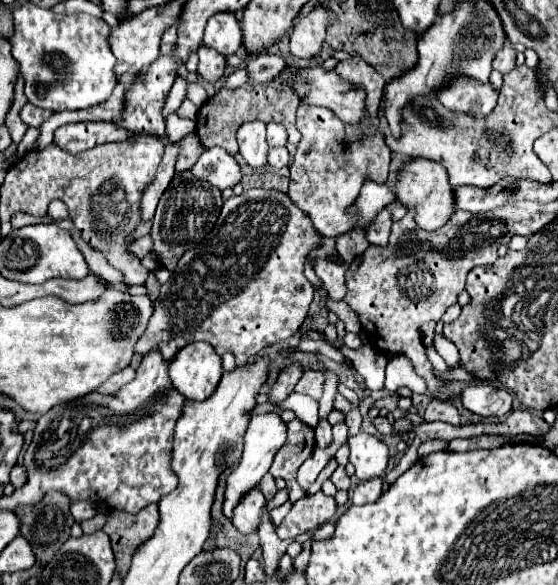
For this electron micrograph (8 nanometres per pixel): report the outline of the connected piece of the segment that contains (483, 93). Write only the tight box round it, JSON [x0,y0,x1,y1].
[437,76,499,118]

